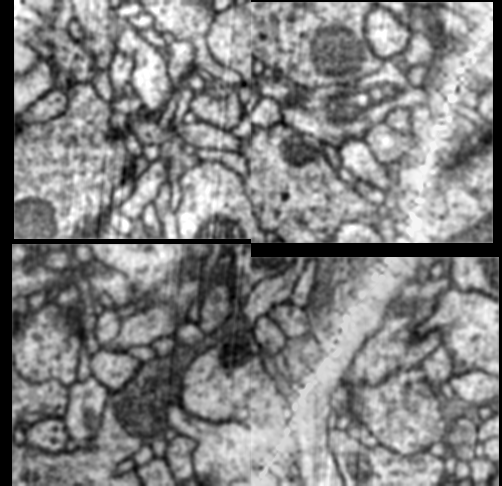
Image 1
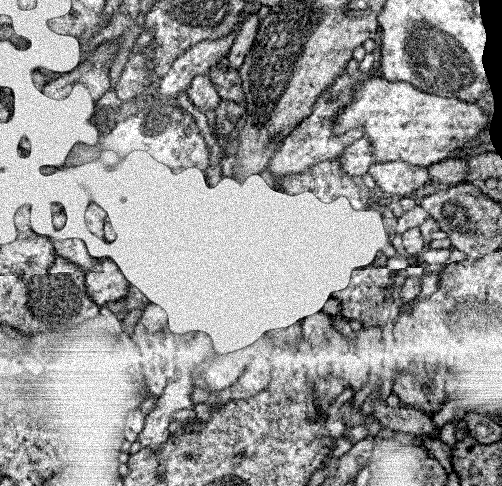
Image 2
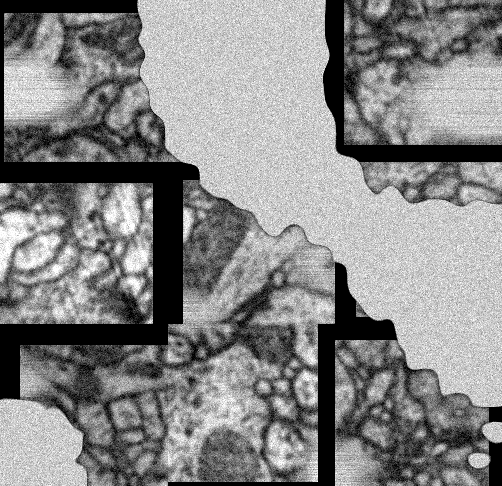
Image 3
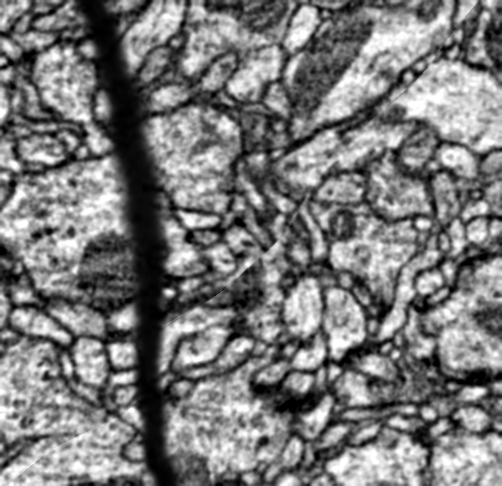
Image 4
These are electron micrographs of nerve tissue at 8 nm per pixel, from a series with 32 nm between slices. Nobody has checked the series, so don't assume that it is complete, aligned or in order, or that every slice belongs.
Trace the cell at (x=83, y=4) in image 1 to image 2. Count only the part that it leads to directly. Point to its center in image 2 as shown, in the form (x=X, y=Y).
(x=301, y=48)

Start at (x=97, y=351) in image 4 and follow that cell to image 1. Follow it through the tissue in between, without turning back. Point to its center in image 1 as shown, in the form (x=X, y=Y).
(x=356, y=157)

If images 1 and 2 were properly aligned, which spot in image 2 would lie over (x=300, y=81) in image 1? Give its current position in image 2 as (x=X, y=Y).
(x=14, y=323)

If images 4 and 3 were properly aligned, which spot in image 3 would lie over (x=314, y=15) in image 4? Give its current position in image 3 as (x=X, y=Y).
(x=193, y=216)

